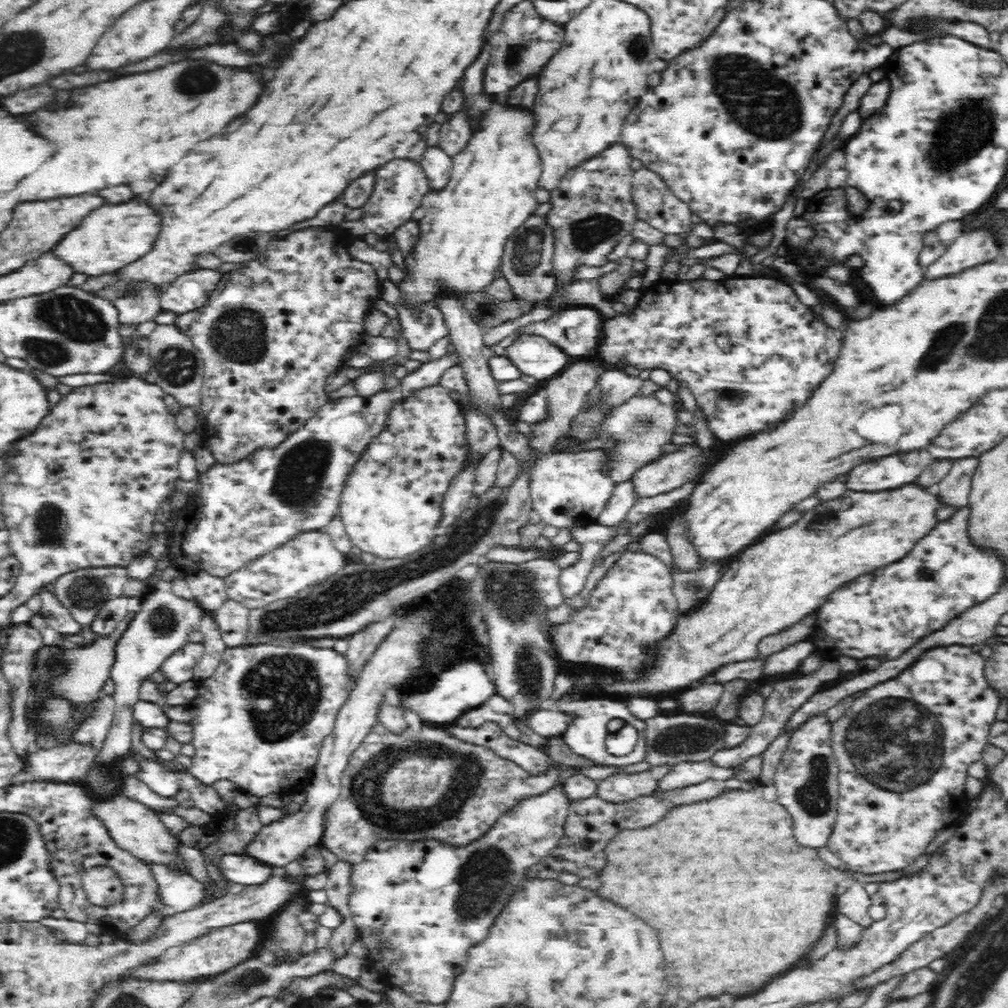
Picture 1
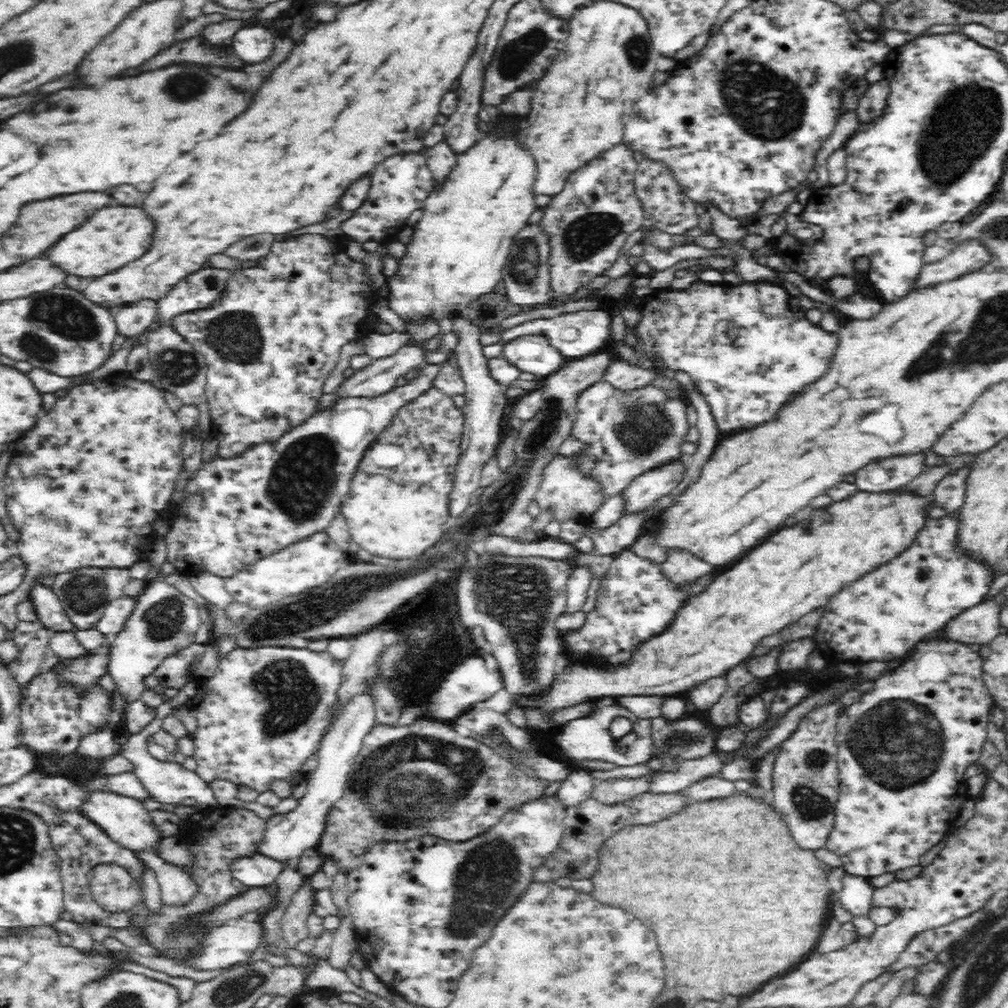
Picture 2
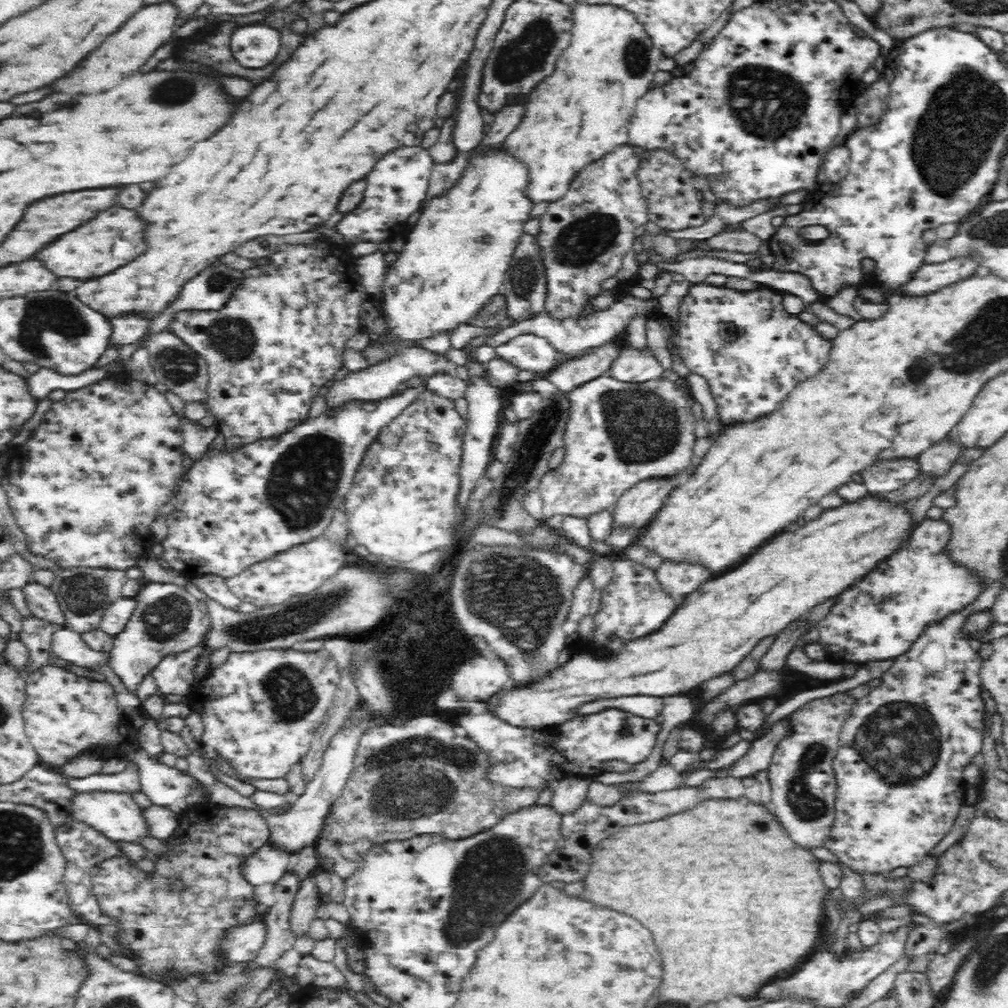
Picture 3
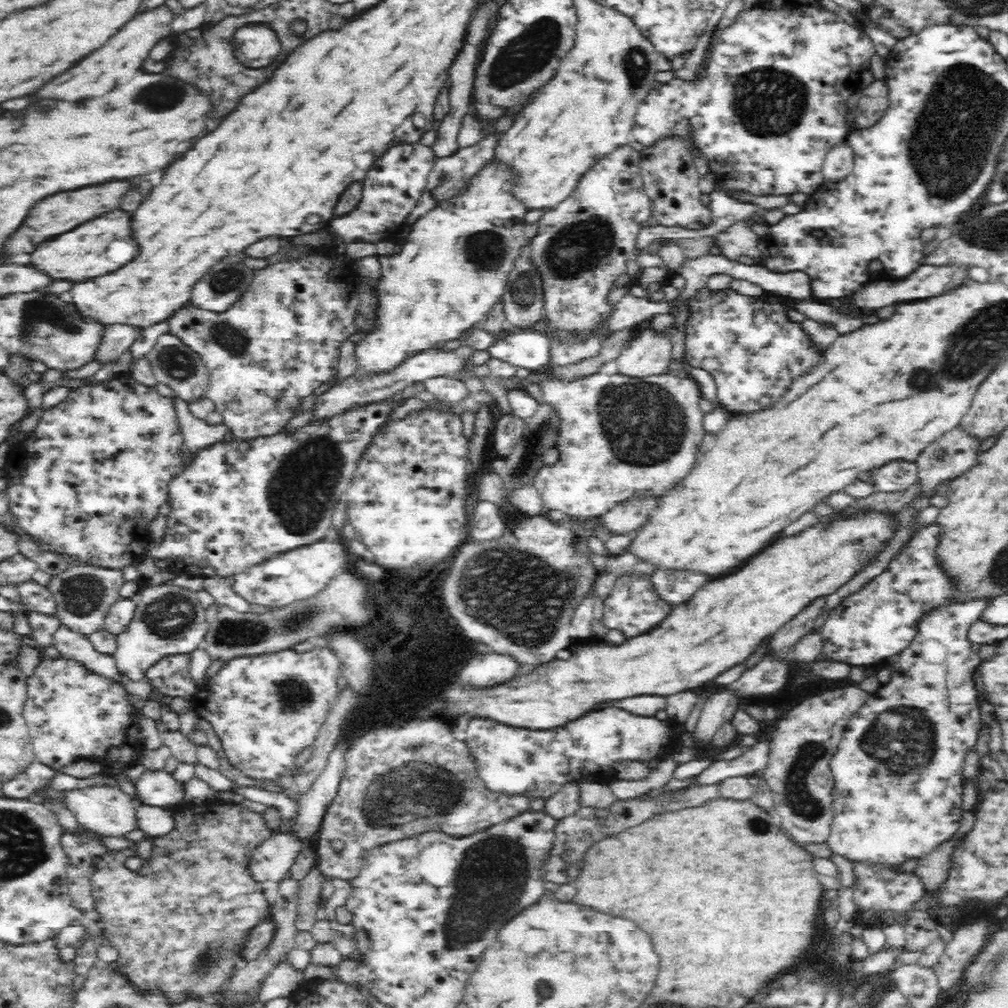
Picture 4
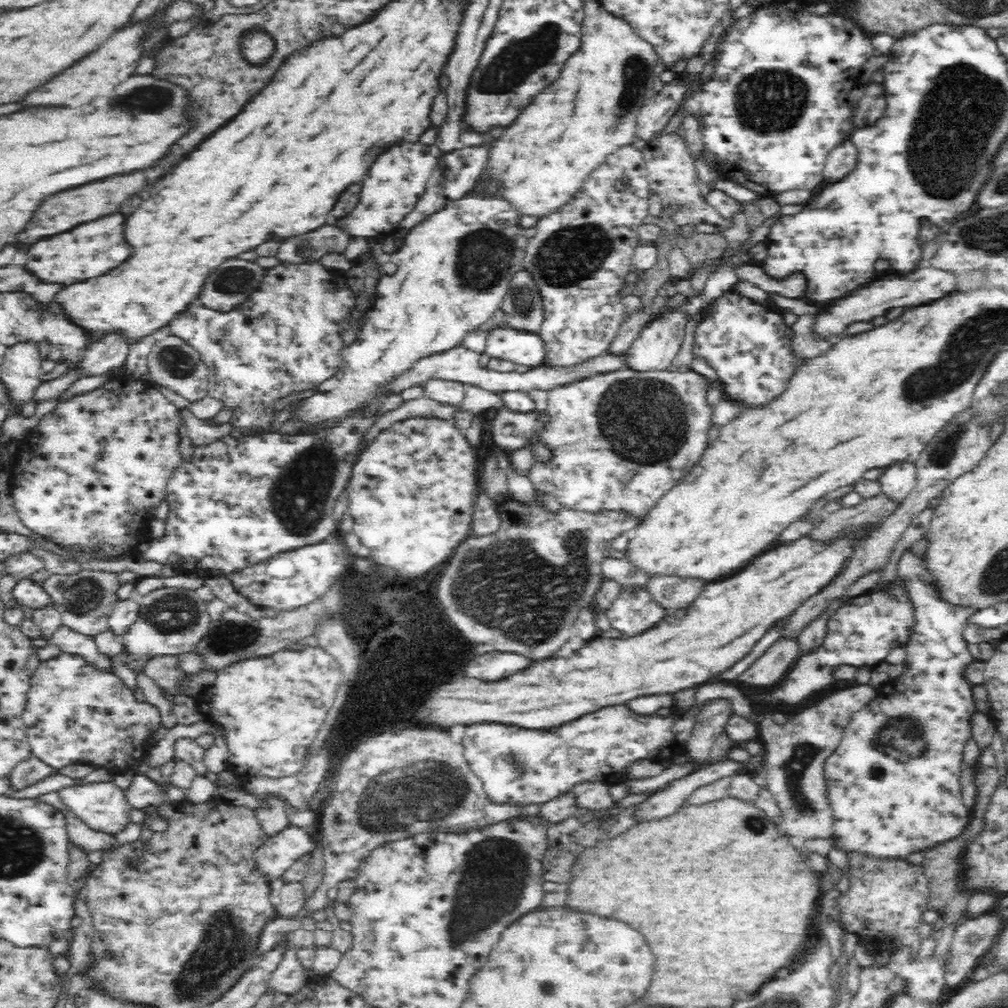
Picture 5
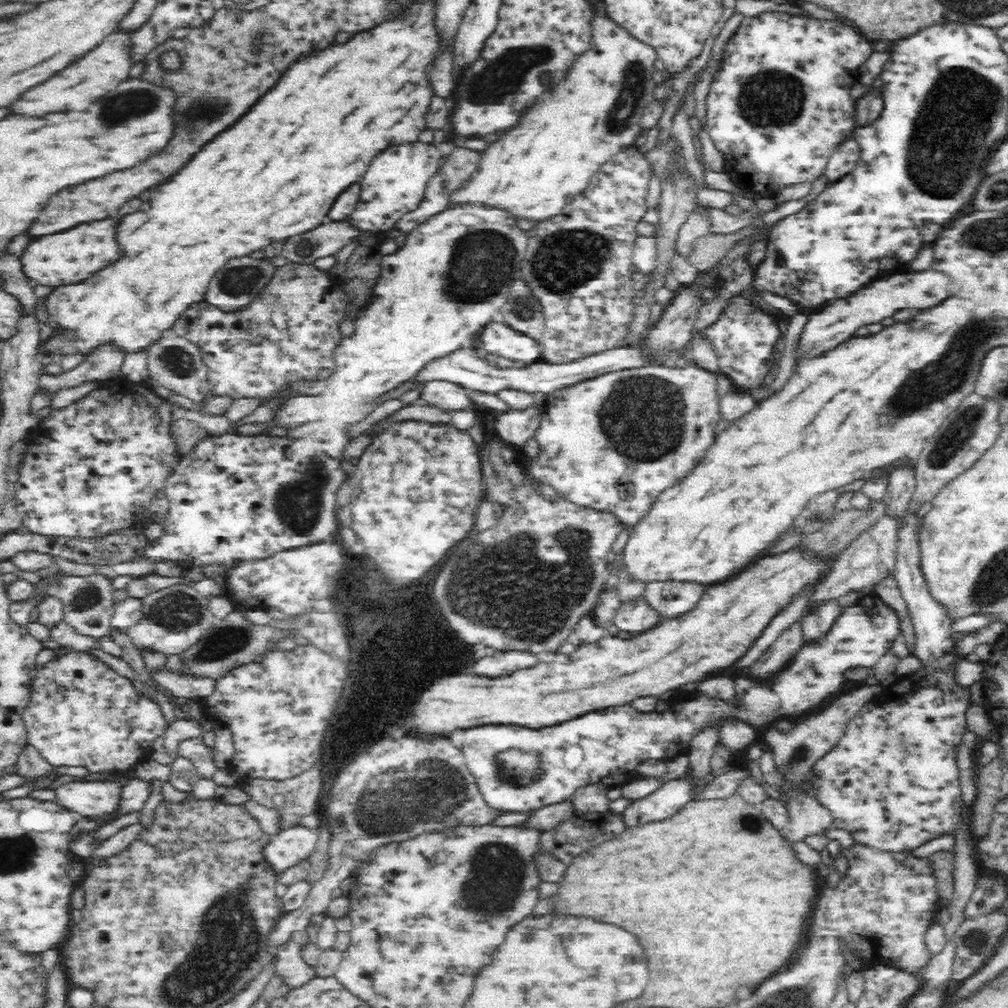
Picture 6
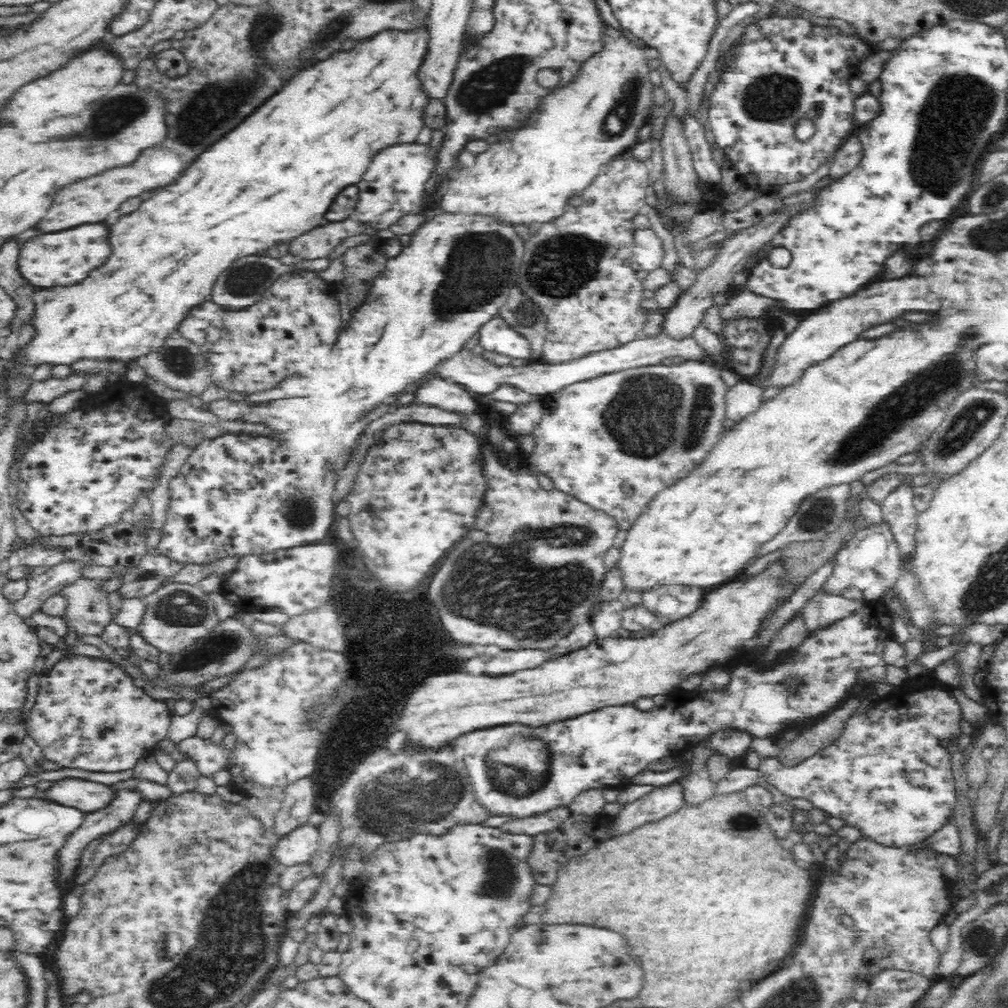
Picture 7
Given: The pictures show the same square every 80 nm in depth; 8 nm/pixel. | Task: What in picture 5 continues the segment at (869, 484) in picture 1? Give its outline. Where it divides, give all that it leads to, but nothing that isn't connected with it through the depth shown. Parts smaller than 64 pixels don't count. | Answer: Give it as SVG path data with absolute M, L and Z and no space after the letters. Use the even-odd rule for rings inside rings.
M899 461L886 467L884 474L878 478L882 484L882 492L890 500L900 503L912 493L917 484L917 470L915 463Z

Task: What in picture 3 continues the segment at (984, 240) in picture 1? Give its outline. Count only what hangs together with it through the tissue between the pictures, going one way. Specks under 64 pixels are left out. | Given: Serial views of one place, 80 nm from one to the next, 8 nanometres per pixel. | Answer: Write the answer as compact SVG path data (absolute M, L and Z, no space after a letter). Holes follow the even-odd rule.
M950 260L944 264L924 264L912 280L898 288L900 296L924 296L940 292L942 288L962 282L972 276L976 270L976 262L972 260Z

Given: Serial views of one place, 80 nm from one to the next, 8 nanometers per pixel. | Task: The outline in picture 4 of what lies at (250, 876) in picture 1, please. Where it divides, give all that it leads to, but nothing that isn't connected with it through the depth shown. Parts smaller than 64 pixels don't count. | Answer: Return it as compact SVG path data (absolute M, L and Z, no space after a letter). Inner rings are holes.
M295 832L274 833L250 856L249 871L254 880L280 882L289 876L296 858L309 846Z

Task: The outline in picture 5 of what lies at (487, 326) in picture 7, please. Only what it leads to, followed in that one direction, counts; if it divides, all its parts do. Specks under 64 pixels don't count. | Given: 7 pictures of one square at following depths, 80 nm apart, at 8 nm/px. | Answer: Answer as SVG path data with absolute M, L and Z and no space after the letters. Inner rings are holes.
M494 327L486 336L485 352L490 357L524 366L545 364L546 349L538 334L512 327Z

